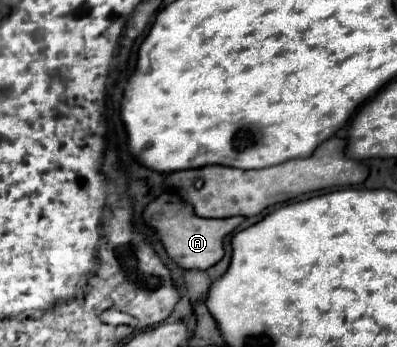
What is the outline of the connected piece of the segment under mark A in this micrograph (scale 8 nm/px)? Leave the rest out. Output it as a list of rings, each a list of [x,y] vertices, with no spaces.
[[[166,191],[160,197],[156,197],[154,201],[150,201],[146,205],[142,217],[156,231],[156,235],[158,235],[160,243],[164,245],[168,257],[178,267],[198,269],[198,271],[204,271],[204,269],[216,265],[222,259],[222,255],[224,255],[222,239],[242,223],[242,217],[230,217],[230,219],[196,217],[194,211],[190,209],[190,205],[182,203],[182,199],[172,191]]]

